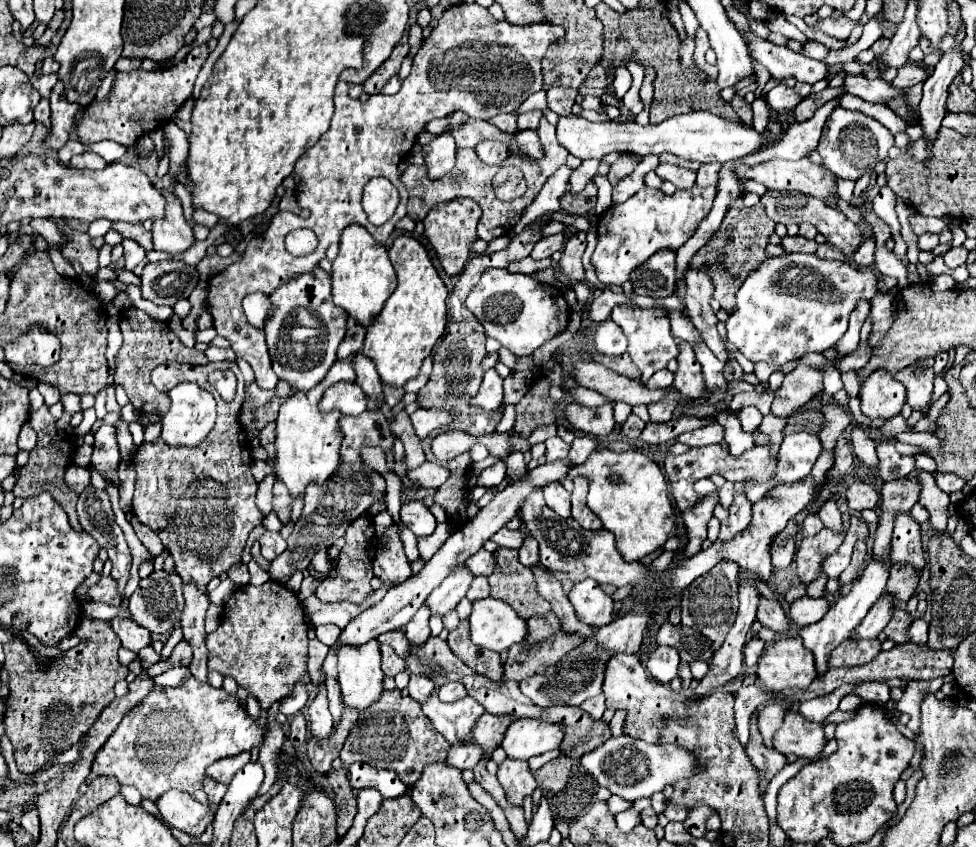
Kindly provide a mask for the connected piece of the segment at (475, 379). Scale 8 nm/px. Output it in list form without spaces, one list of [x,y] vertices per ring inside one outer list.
[[[522,230],[510,244],[508,248],[500,250],[500,252],[492,252],[492,254],[476,254],[472,260],[468,260],[468,264],[464,266],[464,272],[460,272],[458,282],[452,290],[452,294],[448,296],[448,318],[446,318],[446,330],[442,334],[442,338],[438,340],[438,344],[432,350],[432,360],[434,360],[434,372],[430,376],[430,380],[426,382],[426,386],[416,394],[416,404],[418,408],[438,408],[438,410],[448,410],[454,414],[452,426],[458,428],[466,428],[468,434],[480,436],[480,434],[488,434],[496,428],[496,424],[502,420],[502,412],[498,410],[484,410],[480,406],[472,406],[472,398],[478,394],[478,388],[482,384],[482,360],[486,358],[486,336],[484,330],[480,326],[480,322],[476,320],[476,316],[466,308],[466,298],[470,294],[470,290],[480,282],[480,276],[486,268],[506,268],[508,262],[512,260],[520,260],[530,256],[534,244],[540,240],[540,232],[538,230]]]

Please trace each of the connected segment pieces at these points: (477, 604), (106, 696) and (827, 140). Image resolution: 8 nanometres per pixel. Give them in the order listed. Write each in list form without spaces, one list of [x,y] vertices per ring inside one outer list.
[[[490,596],[472,602],[470,638],[476,646],[502,652],[524,636],[526,620],[522,620],[506,602]]]
[[[80,620],[76,628],[82,642],[60,658],[54,658],[48,670],[40,670],[30,648],[22,640],[4,644],[4,668],[10,674],[10,694],[6,700],[4,732],[14,746],[18,770],[38,772],[58,754],[72,748],[92,728],[96,716],[114,700],[114,684],[124,680],[128,668],[118,662],[120,640],[106,620]]]
[[[836,106],[822,128],[822,138],[820,138],[816,150],[824,158],[824,166],[830,172],[834,172],[836,176],[846,178],[846,180],[858,180],[864,174],[872,174],[874,166],[888,156],[888,150],[892,146],[894,146],[892,132],[886,126],[882,126],[878,120],[874,120],[862,112],[854,112],[854,110]]]

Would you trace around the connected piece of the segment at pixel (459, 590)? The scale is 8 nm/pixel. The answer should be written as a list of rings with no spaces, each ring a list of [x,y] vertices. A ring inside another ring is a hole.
[[[464,566],[456,568],[456,572],[452,572],[438,588],[430,592],[430,596],[426,598],[428,610],[438,616],[444,616],[450,610],[454,610],[456,604],[466,596],[472,578],[472,572],[468,572]]]

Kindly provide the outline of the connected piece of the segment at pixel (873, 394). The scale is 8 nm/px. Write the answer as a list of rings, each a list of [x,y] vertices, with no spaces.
[[[878,368],[862,380],[860,408],[868,418],[892,418],[906,402],[906,388],[890,372]]]

